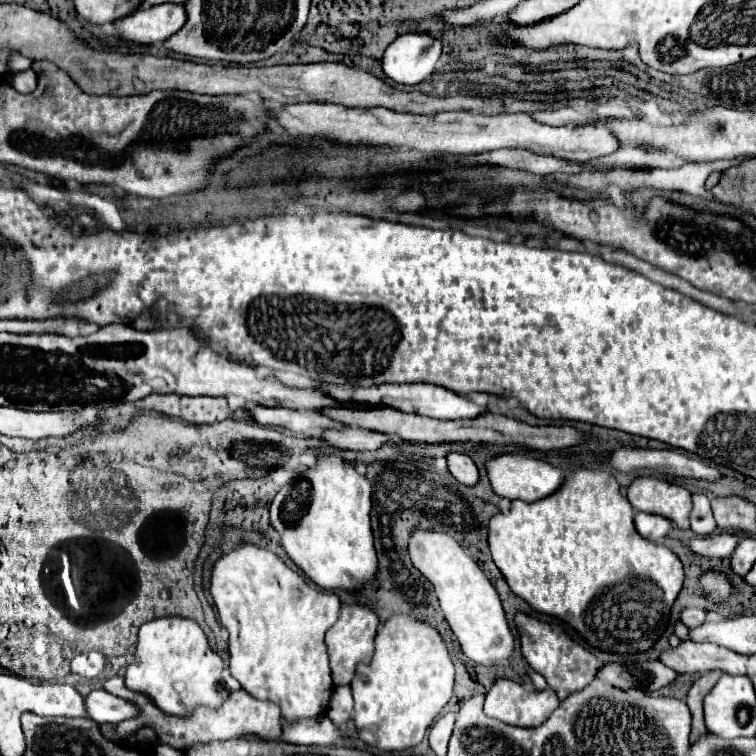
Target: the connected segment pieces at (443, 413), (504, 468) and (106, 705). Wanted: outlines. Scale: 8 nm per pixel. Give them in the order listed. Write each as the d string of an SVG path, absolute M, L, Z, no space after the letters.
M416 383L416 385L372 385L372 387L328 387L322 389L328 397L332 397L338 403L356 403L356 405L382 405L382 407L390 407L402 413L416 413L416 415L424 415L424 417L432 417L432 419L468 419L468 417L478 417L480 413L484 413L486 409L472 403L466 397L456 395L454 391L442 389L442 387L434 387L434 385L424 385L424 383Z
M504 453L504 455L492 457L486 461L486 471L488 471L490 487L494 489L494 493L500 497L506 497L510 501L512 499L522 499L528 503L538 501L542 497L548 497L548 493L556 491L564 481L562 471L554 469L544 459L538 459L530 453Z
M102 687L94 689L88 695L88 717L96 723L120 723L124 719L132 719L138 715L140 709L134 703L116 697Z

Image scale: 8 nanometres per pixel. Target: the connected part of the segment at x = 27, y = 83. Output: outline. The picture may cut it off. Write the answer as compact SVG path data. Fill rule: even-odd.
M32 69L22 71L22 73L14 75L12 85L14 85L14 89L16 89L18 93L30 93L30 91L36 87L36 75L32 73Z

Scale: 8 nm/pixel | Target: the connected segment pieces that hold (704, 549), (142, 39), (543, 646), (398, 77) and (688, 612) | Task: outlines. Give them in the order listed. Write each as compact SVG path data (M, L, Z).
M712 533L708 537L694 537L690 539L688 547L698 553L698 555L706 555L712 559L726 559L734 553L736 545L738 545L740 537L736 533Z
M156 5L156 7L140 7L138 11L116 19L114 35L122 41L152 45L166 41L172 33L184 25L184 7L182 5Z
M516 613L514 615L516 621L516 629L520 633L520 645L522 645L522 655L526 657L526 661L546 677L548 687L556 689L558 697L564 699L568 697L568 693L574 693L576 689L588 685L594 679L594 673L598 669L598 659L596 659L596 651L592 647L588 647L586 643L578 643L574 641L562 625L554 625L554 623L542 623L532 615L526 613Z
M400 35L384 53L384 73L402 85L416 85L430 79L436 61L442 53L442 43L428 35Z
M686 607L680 611L680 619L686 627L694 627L694 625L702 625L702 621L706 619L706 611L698 609L698 607Z

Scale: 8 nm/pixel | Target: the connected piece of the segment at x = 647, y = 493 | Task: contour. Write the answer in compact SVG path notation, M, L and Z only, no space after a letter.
M638 477L628 487L628 501L632 503L632 507L636 511L664 515L664 517L668 517L680 529L688 529L690 527L688 525L688 513L692 509L692 499L690 499L690 491L680 487L680 485L668 483L668 481L658 479L658 477Z

